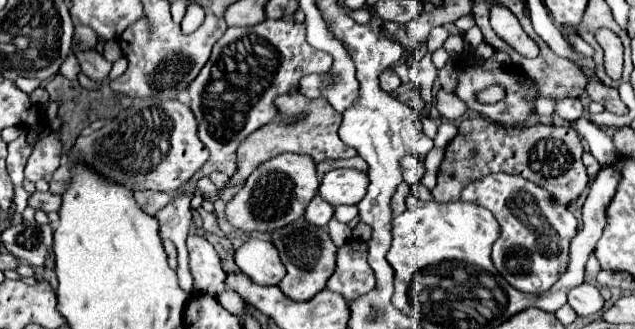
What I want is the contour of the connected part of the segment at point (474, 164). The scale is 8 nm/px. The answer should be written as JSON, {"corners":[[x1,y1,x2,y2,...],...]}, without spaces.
{"corners":[[475,117,465,119,459,125,459,133,445,149,445,159,441,163,441,173,435,189,431,191,435,201,459,201,461,191,475,179,487,177,491,173,511,173,539,187,551,191,553,199,561,205,571,205,585,191,589,175,581,163,583,145,573,127,555,125,529,125,529,127,501,127,489,119]]}

